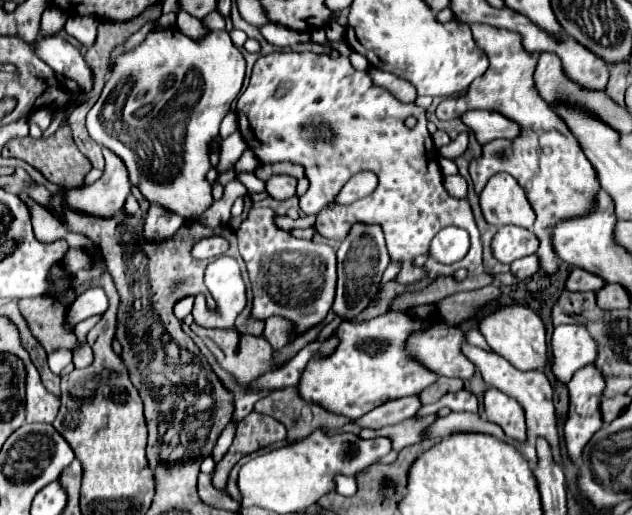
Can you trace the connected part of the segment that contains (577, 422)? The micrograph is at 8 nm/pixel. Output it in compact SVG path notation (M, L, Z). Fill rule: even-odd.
M590 363L590 365L582 367L580 371L576 371L574 377L568 383L568 391L570 391L570 413L568 413L568 421L564 425L564 435L566 435L566 447L568 447L568 453L570 453L570 459L580 457L582 449L586 447L586 443L604 425L602 411L600 411L600 399L602 399L604 387L606 387L606 379L604 379L602 371L594 363Z

